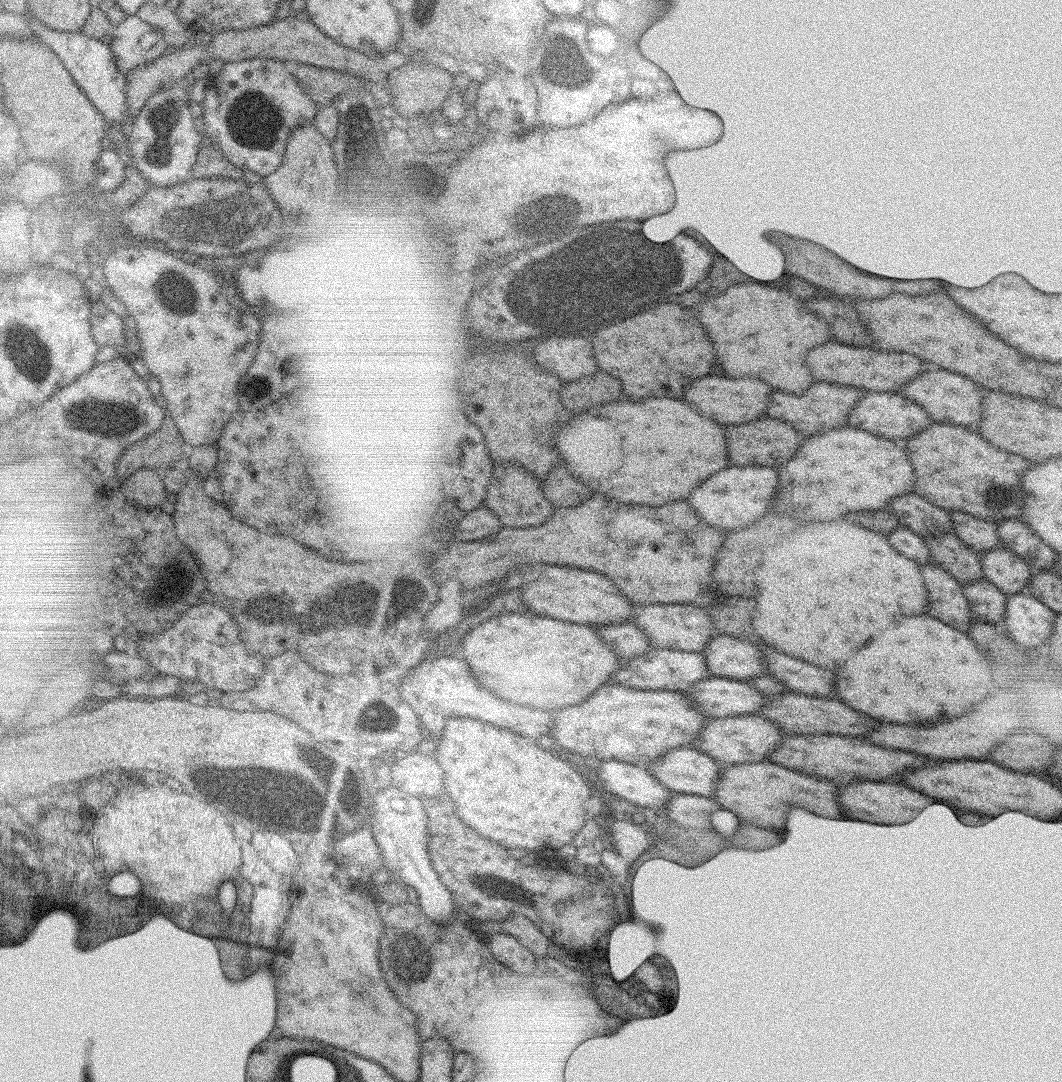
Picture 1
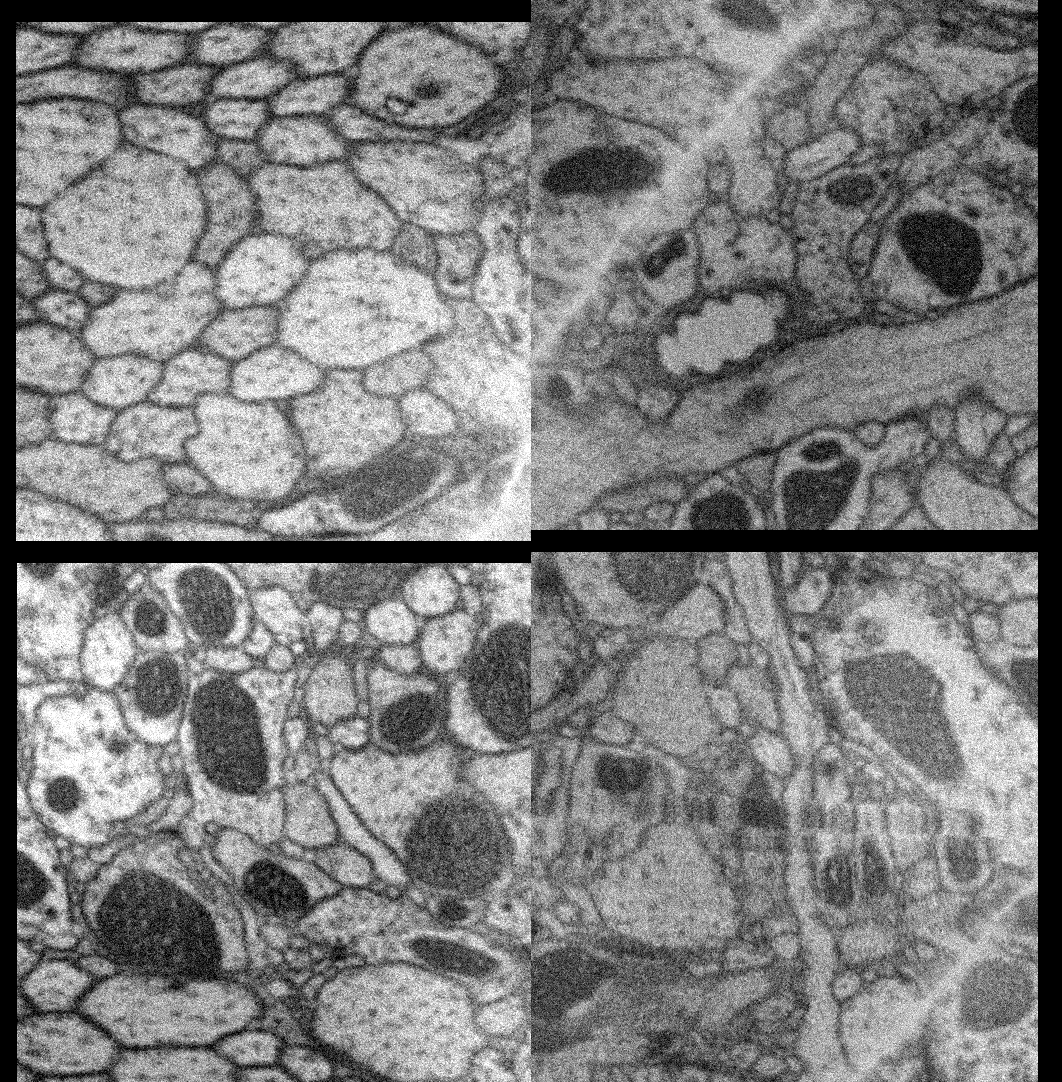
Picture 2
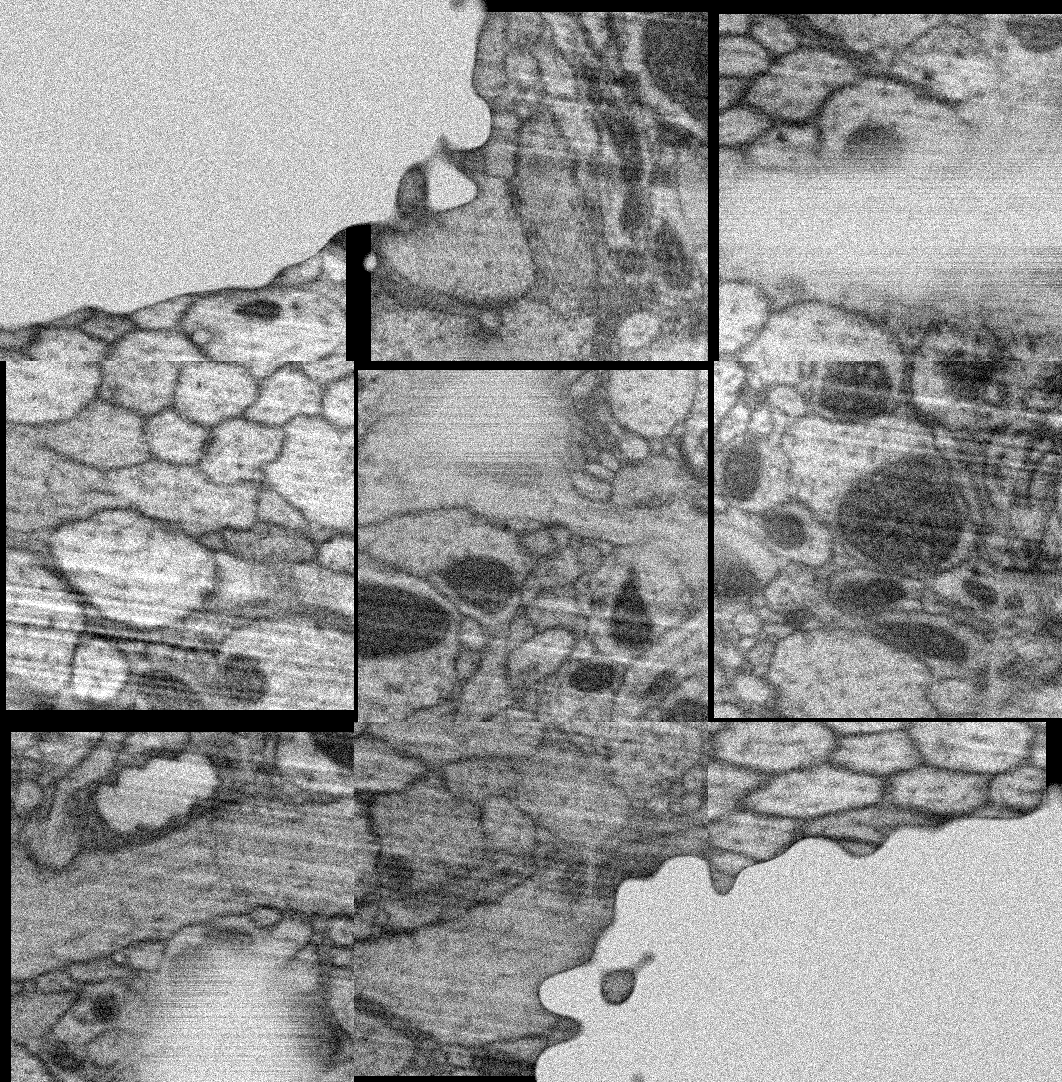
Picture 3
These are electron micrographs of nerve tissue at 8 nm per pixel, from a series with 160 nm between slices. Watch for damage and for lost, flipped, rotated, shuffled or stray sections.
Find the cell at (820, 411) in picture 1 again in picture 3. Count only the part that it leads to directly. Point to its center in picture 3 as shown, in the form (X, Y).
(286, 393)

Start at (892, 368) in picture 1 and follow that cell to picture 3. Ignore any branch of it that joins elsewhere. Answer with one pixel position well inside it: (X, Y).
(237, 447)

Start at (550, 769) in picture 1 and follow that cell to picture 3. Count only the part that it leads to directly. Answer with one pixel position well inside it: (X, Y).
(843, 686)

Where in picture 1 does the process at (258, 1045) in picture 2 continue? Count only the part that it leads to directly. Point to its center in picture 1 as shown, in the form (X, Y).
(702, 812)

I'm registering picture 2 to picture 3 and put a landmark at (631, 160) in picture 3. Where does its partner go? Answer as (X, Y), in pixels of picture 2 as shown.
(839, 803)

